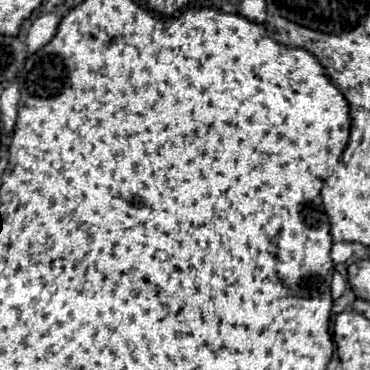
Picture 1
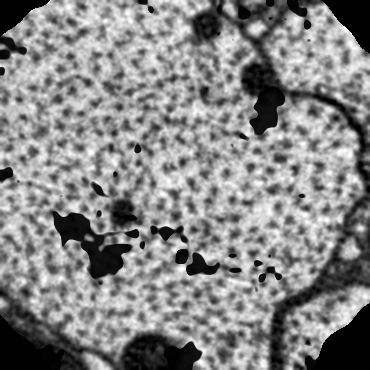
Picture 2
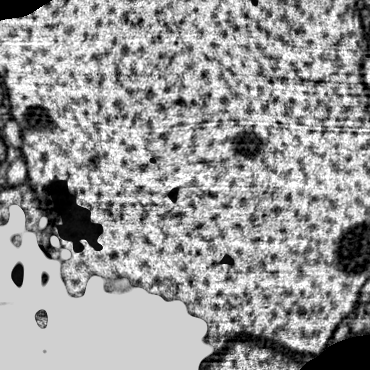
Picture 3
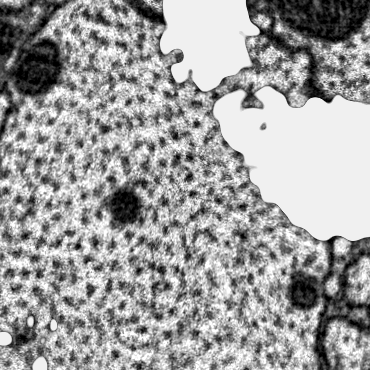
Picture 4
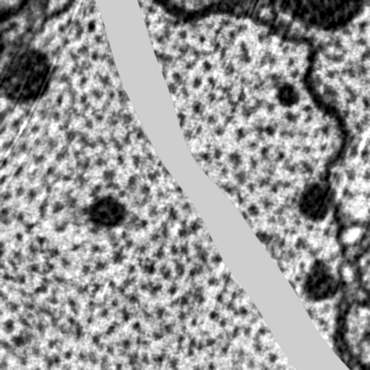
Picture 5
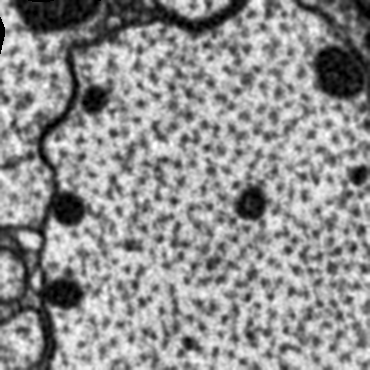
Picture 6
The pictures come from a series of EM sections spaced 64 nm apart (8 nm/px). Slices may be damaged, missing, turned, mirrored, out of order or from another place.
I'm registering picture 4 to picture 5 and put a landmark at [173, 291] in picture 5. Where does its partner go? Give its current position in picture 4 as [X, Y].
[183, 285]

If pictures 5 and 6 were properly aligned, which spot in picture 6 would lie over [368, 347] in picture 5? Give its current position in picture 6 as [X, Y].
[17, 356]

